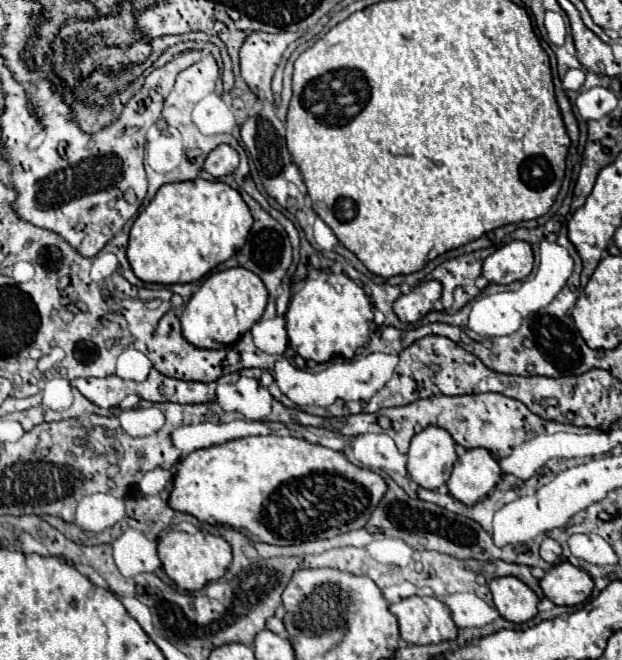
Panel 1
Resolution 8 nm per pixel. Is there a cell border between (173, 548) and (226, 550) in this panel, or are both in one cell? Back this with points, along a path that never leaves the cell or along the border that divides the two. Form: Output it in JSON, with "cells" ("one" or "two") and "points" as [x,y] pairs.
{"cells":"one","points":[[192,561]]}

